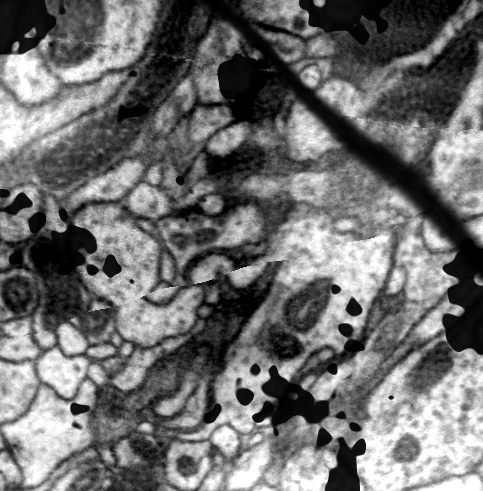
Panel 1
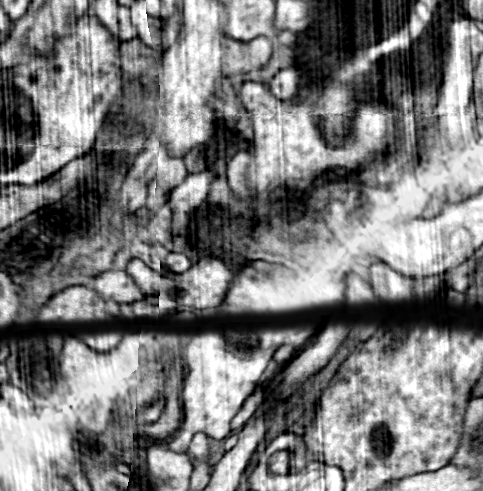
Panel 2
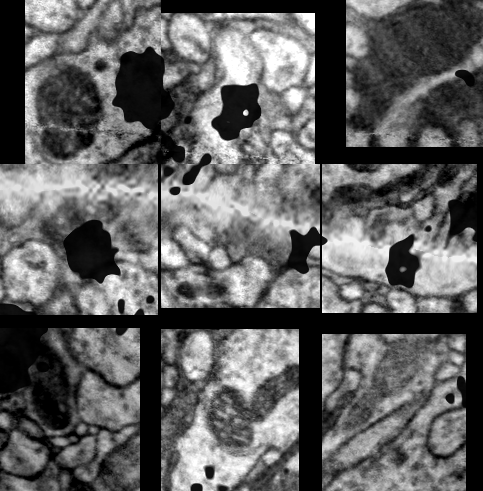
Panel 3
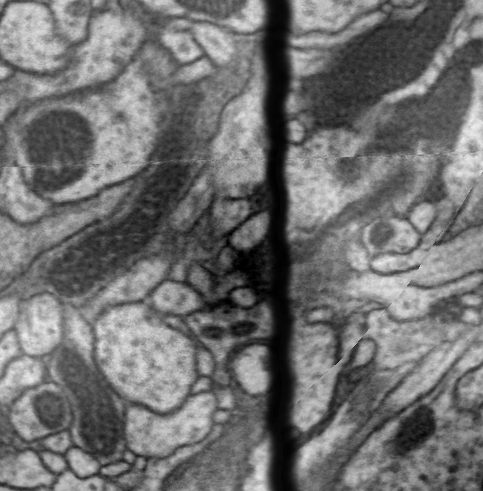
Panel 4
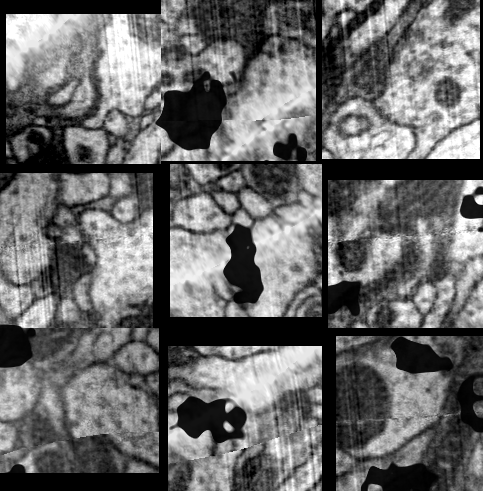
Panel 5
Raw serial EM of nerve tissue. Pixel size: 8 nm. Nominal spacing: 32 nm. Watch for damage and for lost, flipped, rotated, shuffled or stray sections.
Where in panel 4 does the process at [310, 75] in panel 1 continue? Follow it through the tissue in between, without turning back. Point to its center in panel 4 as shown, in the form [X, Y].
[295, 132]

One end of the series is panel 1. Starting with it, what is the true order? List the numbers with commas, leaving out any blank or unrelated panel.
1, 4, 5, 2, 3

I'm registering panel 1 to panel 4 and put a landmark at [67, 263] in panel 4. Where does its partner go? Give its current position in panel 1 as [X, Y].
[56, 154]

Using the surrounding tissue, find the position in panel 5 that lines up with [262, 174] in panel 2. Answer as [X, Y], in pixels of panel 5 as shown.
[109, 293]

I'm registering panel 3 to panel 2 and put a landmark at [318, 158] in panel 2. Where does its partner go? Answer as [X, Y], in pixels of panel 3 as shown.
[343, 176]

